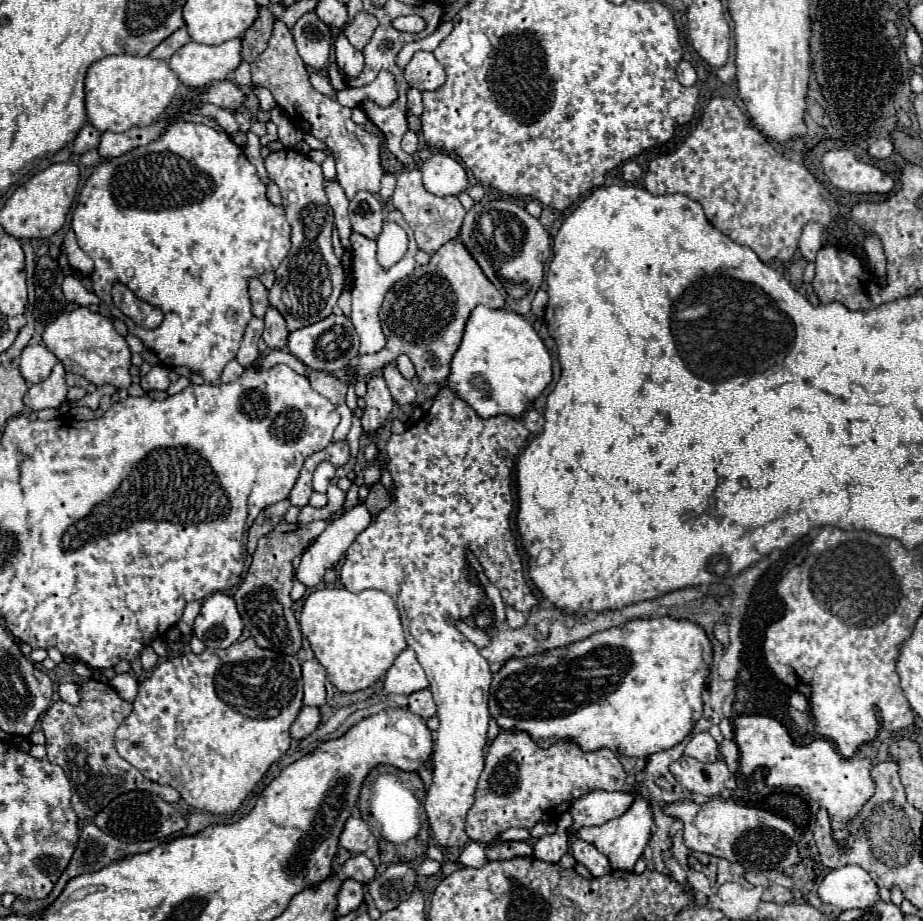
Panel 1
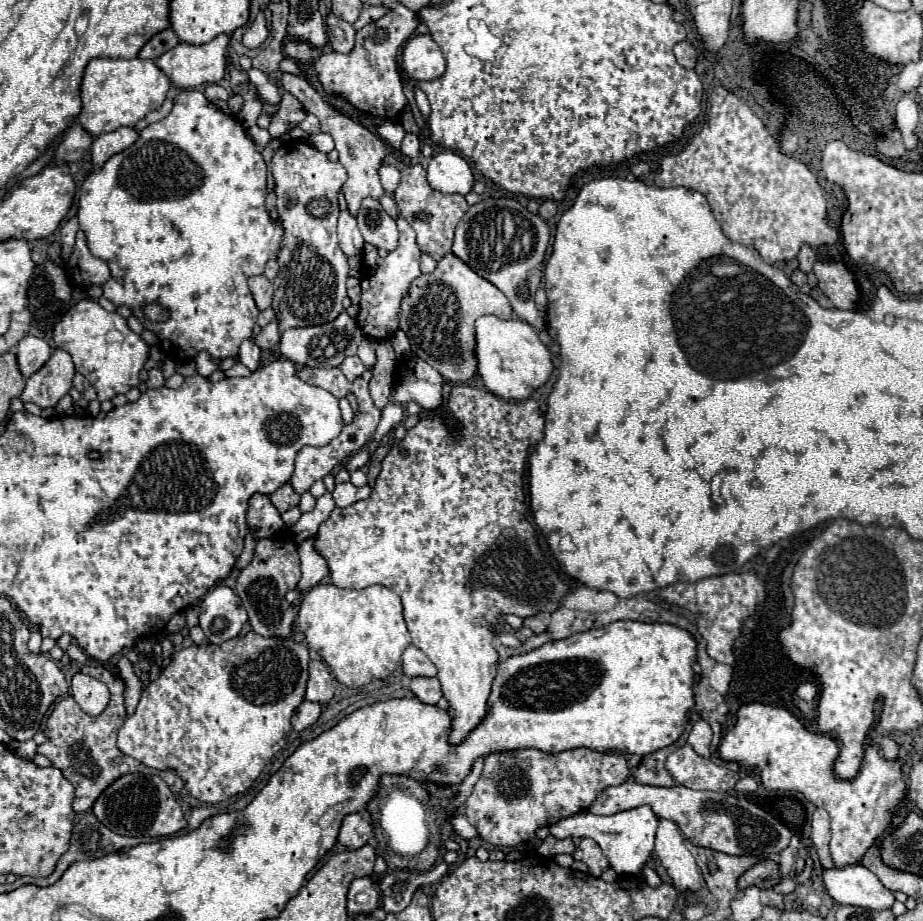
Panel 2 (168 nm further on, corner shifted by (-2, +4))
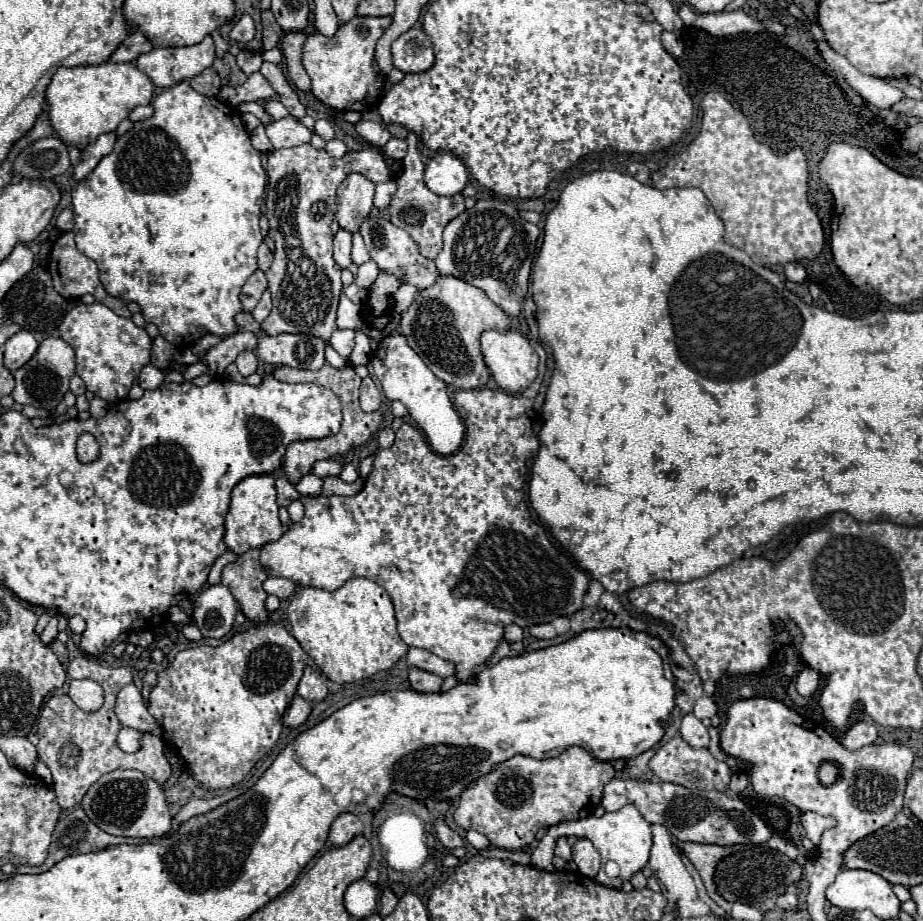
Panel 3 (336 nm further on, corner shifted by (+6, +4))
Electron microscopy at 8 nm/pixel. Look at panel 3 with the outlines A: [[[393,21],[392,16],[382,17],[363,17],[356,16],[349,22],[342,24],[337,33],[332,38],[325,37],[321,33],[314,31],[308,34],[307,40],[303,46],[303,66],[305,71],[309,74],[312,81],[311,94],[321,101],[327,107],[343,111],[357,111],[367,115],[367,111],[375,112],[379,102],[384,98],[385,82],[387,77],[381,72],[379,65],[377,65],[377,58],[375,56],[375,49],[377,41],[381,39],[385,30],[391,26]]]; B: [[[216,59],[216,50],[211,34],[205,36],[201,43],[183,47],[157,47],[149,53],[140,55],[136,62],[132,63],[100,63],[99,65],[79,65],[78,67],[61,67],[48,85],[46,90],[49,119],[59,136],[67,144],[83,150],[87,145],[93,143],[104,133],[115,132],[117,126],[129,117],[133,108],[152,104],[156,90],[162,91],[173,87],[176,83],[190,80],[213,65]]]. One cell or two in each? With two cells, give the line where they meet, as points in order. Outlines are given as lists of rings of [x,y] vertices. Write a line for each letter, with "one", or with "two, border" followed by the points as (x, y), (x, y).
A: one
B: two, border (136, 62), (135, 64), (148, 76), (155, 90)

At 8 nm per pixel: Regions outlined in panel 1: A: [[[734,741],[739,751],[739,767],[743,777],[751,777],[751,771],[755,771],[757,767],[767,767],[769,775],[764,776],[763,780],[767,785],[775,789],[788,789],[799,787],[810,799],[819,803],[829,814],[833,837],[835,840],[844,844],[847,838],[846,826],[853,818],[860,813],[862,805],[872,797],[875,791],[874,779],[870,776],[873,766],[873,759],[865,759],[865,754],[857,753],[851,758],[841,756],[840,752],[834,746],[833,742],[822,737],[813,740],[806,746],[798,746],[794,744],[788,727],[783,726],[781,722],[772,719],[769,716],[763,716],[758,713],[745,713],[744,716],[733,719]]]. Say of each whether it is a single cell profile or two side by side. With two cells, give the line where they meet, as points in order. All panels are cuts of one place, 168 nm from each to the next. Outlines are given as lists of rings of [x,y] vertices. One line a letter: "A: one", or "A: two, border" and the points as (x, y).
A: one

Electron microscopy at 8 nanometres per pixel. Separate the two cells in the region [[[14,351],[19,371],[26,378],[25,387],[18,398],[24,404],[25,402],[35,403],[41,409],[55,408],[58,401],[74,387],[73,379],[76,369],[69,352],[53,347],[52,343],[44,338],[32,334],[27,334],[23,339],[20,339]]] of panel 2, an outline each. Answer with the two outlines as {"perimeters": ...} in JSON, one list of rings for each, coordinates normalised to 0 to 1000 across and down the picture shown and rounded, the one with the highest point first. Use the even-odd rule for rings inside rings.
{"perimeters":[[[[29,363],[17,375],[16,384],[21,403],[26,410],[39,405],[56,385],[57,375],[48,367]]],[[[57,377],[51,394],[36,407],[28,410],[28,417],[21,433],[38,438],[44,444],[55,443],[70,431],[79,418],[82,401],[74,381]]]]}

